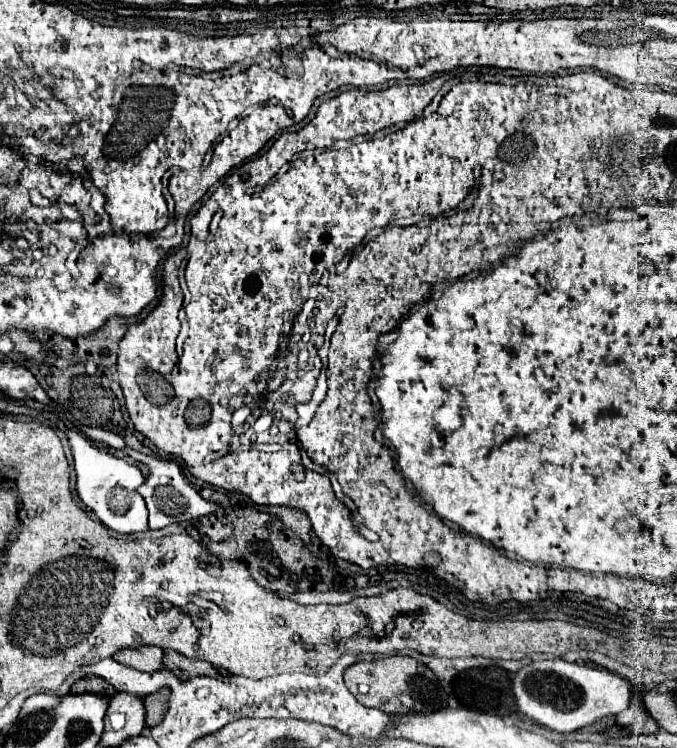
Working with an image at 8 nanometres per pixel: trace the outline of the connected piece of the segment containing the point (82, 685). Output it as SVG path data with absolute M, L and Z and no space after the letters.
M88 676L88 678L78 680L70 692L72 694L96 694L104 698L112 698L116 694L116 690L104 678L98 678L98 676Z

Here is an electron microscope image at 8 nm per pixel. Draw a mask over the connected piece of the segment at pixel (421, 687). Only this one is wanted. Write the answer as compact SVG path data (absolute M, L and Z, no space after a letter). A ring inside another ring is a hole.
M392 656L392 658L372 660L372 662L356 662L344 672L344 682L360 704L368 708L378 708L392 716L408 714L408 712L424 714L424 712L436 712L448 708L448 694L442 690L440 682L434 680L432 670L410 656ZM360 682L366 682L370 686L370 692L366 696L362 696L356 690Z

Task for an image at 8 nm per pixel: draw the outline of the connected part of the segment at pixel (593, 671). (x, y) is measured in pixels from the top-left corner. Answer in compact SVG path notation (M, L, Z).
M562 658L540 660L524 666L512 680L518 710L554 732L576 732L604 716L616 716L630 706L630 682L606 668L566 662Z

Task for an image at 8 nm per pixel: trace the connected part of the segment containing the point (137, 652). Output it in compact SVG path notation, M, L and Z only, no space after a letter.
M142 646L142 648L126 648L114 656L116 662L136 668L140 672L158 672L164 668L164 650L156 646Z

